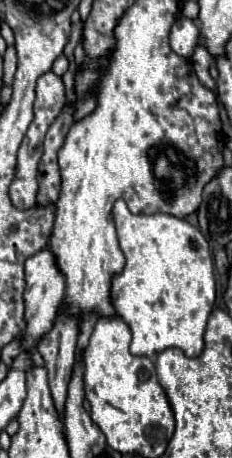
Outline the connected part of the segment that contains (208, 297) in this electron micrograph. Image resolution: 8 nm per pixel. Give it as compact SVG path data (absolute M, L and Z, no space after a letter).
M118 200L112 210L120 248L126 256L126 266L120 276L112 282L112 302L118 316L132 330L130 352L134 356L160 354L166 348L180 348L186 356L200 356L204 348L204 330L208 316L216 300L216 280L214 280L214 252L202 232L190 226L186 220L168 216L168 214L132 214L126 208L124 200Z

